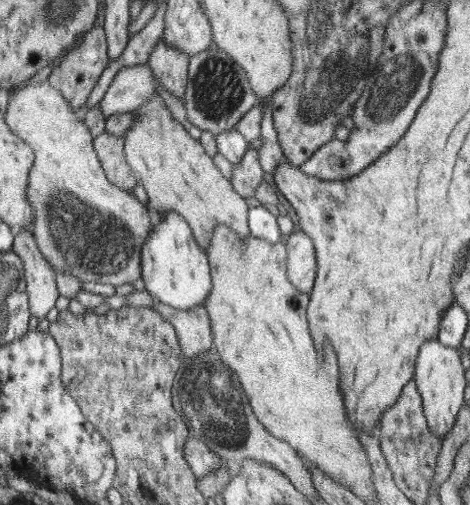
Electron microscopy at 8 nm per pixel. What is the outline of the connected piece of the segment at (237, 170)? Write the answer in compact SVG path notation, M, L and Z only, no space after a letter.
M248 149L244 157L233 166L231 182L235 190L244 198L254 196L263 178L268 178L259 161L258 150Z

